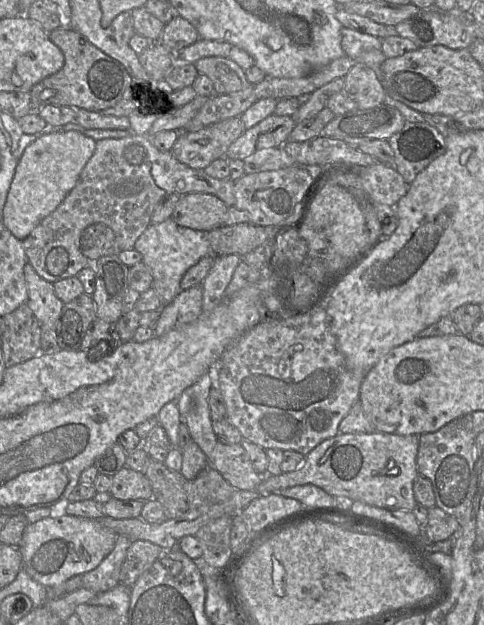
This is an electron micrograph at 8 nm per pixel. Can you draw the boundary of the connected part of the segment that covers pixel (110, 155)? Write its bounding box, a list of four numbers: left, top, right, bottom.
[22,135,235,283]

